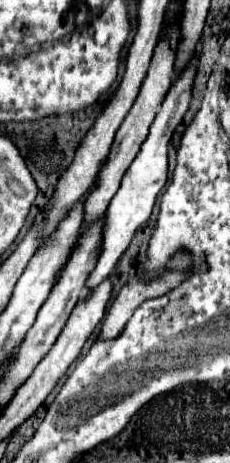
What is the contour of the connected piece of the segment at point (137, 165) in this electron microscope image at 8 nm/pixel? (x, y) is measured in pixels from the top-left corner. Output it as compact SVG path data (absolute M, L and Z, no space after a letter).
M200 46L194 54L194 60L186 66L186 72L182 72L182 76L176 76L176 80L172 82L164 102L162 102L162 108L160 112L156 114L156 120L152 122L150 126L150 134L148 138L144 140L138 156L134 158L134 162L130 164L130 168L126 170L124 178L122 178L122 184L120 184L120 190L114 194L110 206L108 206L108 212L106 212L106 224L104 224L104 234L102 234L102 246L100 246L100 260L94 268L94 272L90 274L86 286L88 288L94 288L96 284L100 284L112 270L114 266L118 264L120 256L124 254L124 250L128 248L134 232L150 218L152 214L152 208L154 208L154 202L156 202L156 196L158 192L164 188L166 180L168 180L168 144L172 140L172 134L174 130L178 128L178 124L182 122L184 114L188 112L190 108L190 100L192 100L192 86L194 86L194 78L196 78L196 72L198 72L198 58L200 58Z

